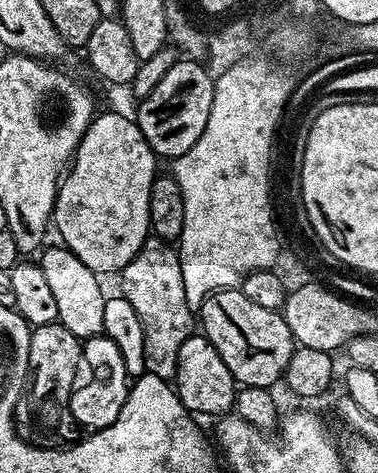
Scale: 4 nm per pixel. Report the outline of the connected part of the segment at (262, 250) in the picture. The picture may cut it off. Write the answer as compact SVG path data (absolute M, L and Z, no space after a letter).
M249 56L239 58L232 64L232 68L229 68L228 72L217 78L214 83L212 112L208 112L208 124L204 128L200 140L196 140L196 144L192 144L192 148L184 156L173 159L172 166L174 166L174 170L172 170L172 177L178 182L179 192L182 194L183 200L183 226L180 233L182 246L177 247L177 252L182 275L184 276L184 296L191 308L201 307L204 299L218 290L232 290L241 287L242 279L246 275L257 270L269 270L273 261L276 260L280 249L280 243L278 243L278 238L280 242L280 231L272 213L272 151L276 146L276 135L282 121L282 114L286 110L286 102L294 93L295 85L295 79L292 80L288 75L281 74L266 58L249 58Z

